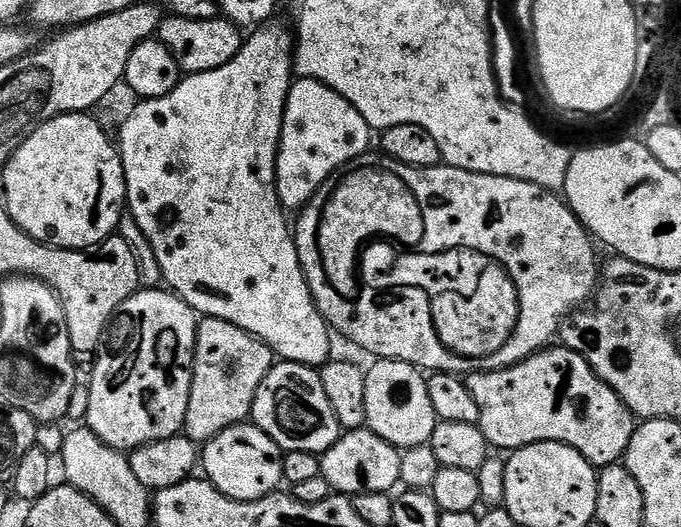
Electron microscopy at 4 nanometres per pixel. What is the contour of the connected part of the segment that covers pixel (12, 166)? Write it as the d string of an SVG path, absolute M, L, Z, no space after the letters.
M68 112L38 125L16 147L2 172L2 204L8 209L8 218L16 223L19 231L40 244L51 244L53 248L94 248L119 229L116 227L120 224L120 215L125 215L128 187L120 149L92 114Z

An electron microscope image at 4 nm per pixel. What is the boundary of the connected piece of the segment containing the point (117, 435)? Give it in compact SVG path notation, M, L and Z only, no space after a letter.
M145 287L138 290L120 307L119 312L112 317L110 321L110 333L112 337L108 340L108 356L100 356L96 360L96 365L92 368L92 377L88 380L88 409L85 410L84 416L86 426L100 439L101 444L106 445L109 450L116 448L125 448L131 450L141 448L144 444L158 442L159 440L168 440L171 436L178 436L184 430L184 418L186 416L186 406L188 405L188 395L192 385L192 361L196 351L196 329L198 327L198 314L185 302L181 296L176 295L171 290L159 292L156 288Z

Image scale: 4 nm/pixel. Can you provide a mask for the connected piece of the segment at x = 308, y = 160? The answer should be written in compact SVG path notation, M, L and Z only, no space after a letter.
M293 79L292 88L286 98L280 131L280 149L276 155L276 192L285 209L292 210L298 207L300 200L307 201L329 177L339 173L345 166L359 161L372 136L374 140L373 129L369 128L366 118L362 118L362 114L358 114L358 110L354 110L354 106L346 102L342 94L317 80Z

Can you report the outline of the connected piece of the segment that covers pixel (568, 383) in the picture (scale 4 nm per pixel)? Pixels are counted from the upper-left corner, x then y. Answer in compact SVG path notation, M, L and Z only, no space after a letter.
M549 346L519 364L508 368L493 368L491 372L473 372L466 380L474 402L478 404L478 427L493 449L525 448L530 443L558 442L578 450L593 468L599 470L617 463L628 449L628 442L637 421L632 412L618 398L618 394L574 350L563 346Z

